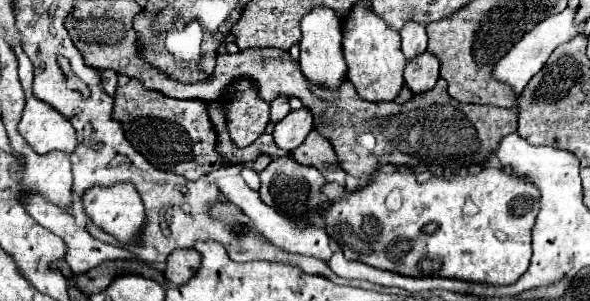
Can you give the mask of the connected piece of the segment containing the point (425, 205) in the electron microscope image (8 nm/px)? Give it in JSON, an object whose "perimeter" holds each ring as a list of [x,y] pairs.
{"perimeter":[[[481,167],[479,173],[457,173],[457,179],[447,181],[445,177],[431,177],[427,183],[417,183],[415,175],[409,169],[393,169],[393,171],[377,171],[375,179],[367,183],[361,191],[349,193],[345,199],[333,203],[325,209],[323,217],[327,217],[327,233],[337,239],[343,253],[351,261],[361,261],[371,267],[379,267],[383,271],[399,271],[399,275],[411,277],[451,277],[471,283],[485,283],[485,285],[513,285],[529,267],[531,261],[531,229],[535,225],[535,217],[539,211],[539,191],[527,179],[517,177],[515,173],[505,173],[495,167]]]}

